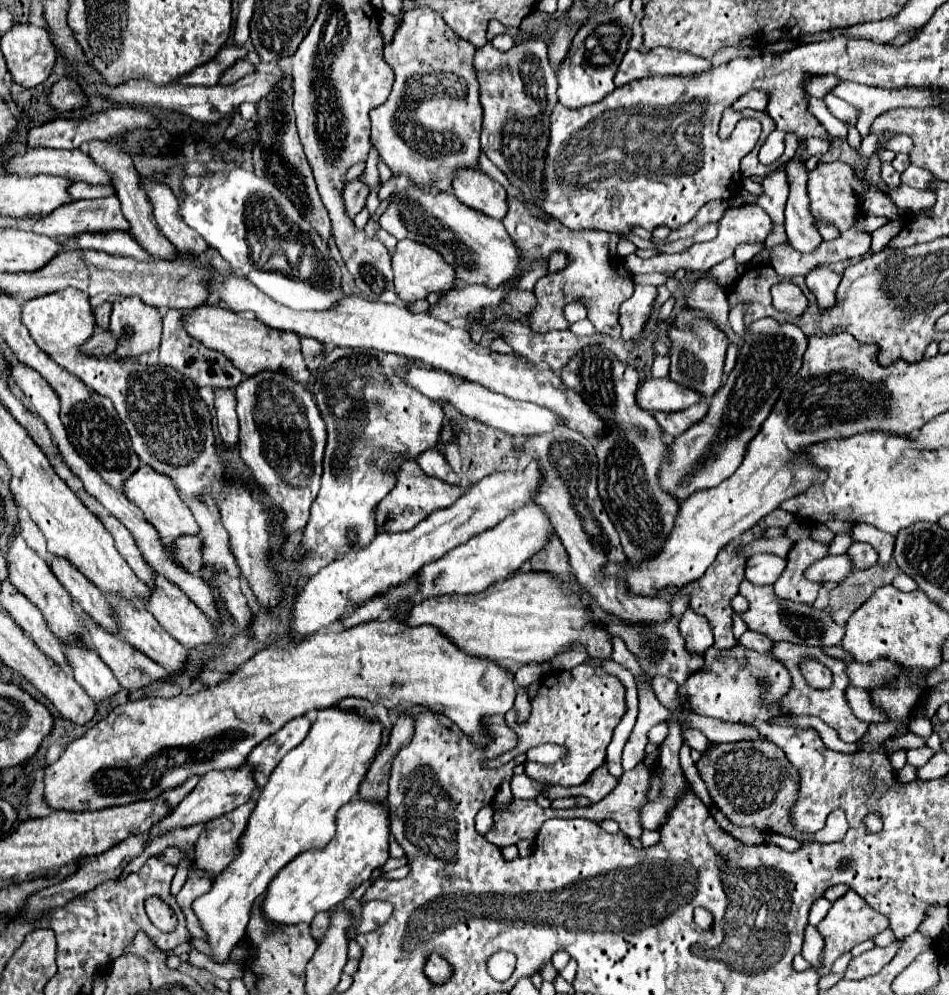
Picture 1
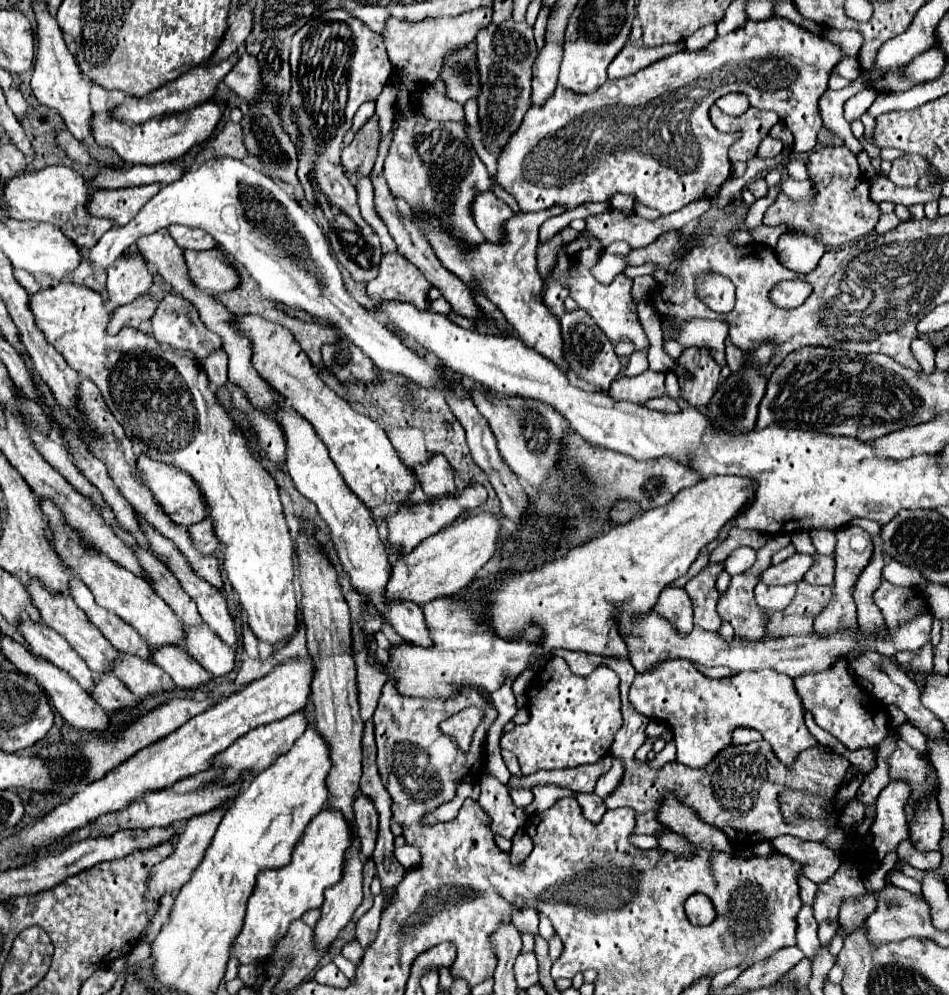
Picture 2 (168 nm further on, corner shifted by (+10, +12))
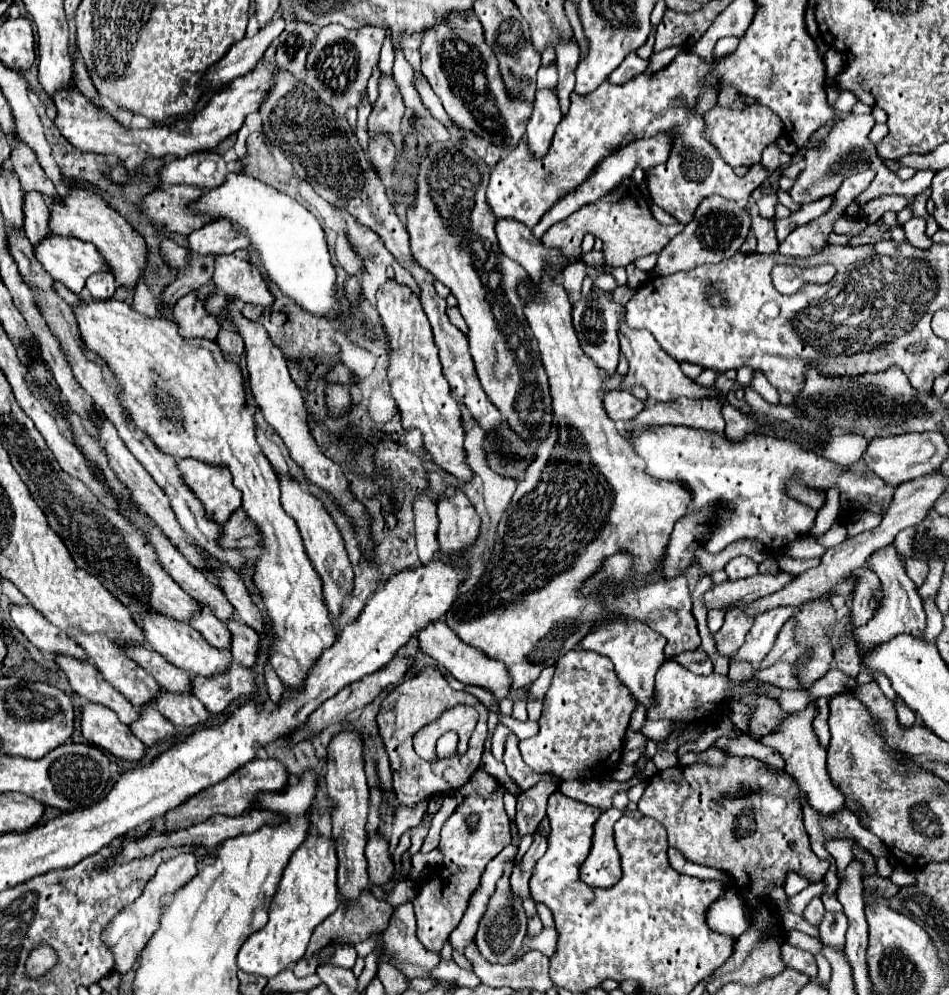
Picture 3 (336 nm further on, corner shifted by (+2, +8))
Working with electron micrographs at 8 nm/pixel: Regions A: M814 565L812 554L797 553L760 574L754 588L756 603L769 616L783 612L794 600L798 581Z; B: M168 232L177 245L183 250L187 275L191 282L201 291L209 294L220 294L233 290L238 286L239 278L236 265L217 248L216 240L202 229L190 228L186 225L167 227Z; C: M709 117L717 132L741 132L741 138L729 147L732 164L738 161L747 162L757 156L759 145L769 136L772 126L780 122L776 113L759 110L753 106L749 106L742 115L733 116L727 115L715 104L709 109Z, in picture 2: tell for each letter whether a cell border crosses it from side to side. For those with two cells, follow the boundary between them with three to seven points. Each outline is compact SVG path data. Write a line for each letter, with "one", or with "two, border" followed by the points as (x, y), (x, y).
A: two, border (759, 582), (762, 581), (772, 585), (796, 584)
B: two, border (216, 248), (199, 250), (183, 250)
C: one

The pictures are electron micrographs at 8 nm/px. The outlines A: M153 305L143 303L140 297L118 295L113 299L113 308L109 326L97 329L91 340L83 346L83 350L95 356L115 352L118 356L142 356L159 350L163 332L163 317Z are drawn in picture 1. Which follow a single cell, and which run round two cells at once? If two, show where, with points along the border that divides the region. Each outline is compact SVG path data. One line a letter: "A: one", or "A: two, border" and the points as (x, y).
A: two, border (108, 326), (110, 332), (118, 341), (115, 351)

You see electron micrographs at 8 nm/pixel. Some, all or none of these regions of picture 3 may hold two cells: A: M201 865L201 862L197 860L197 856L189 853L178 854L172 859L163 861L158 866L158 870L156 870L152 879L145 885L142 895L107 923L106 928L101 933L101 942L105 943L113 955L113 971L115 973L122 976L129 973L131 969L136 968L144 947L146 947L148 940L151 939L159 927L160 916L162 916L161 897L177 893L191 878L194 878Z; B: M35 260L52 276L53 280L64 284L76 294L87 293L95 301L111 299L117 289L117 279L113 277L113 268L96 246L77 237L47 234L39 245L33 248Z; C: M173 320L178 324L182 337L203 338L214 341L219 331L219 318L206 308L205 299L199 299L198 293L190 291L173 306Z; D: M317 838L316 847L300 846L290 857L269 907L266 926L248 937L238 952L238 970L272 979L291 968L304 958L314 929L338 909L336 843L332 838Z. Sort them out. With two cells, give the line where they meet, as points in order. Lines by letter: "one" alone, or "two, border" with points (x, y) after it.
A: one
B: two, border (112, 273), (105, 271), (94, 272), (85, 281), (84, 292)
C: one
D: one

